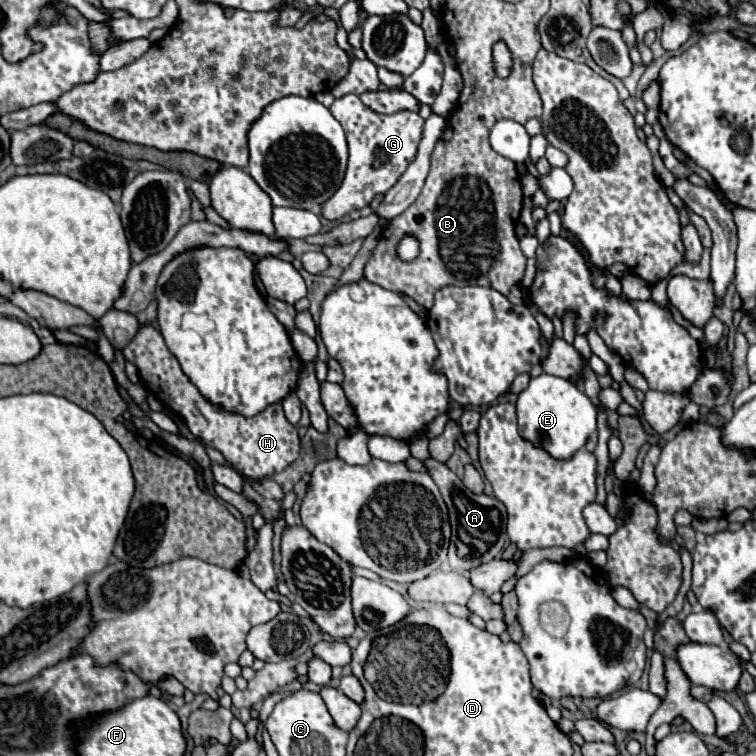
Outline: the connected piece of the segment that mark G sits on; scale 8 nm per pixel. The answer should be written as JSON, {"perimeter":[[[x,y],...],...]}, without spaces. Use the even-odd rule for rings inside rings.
{"perimeter":[[[346,94],[334,100],[330,112],[342,124],[350,148],[350,160],[342,186],[322,206],[324,218],[338,220],[346,216],[350,210],[368,206],[374,200],[374,196],[386,194],[396,184],[396,180],[402,176],[402,172],[416,154],[424,120],[420,118],[418,112],[412,114],[410,110],[400,110],[396,114],[386,116],[376,114],[368,106],[364,106],[356,94]]]}

